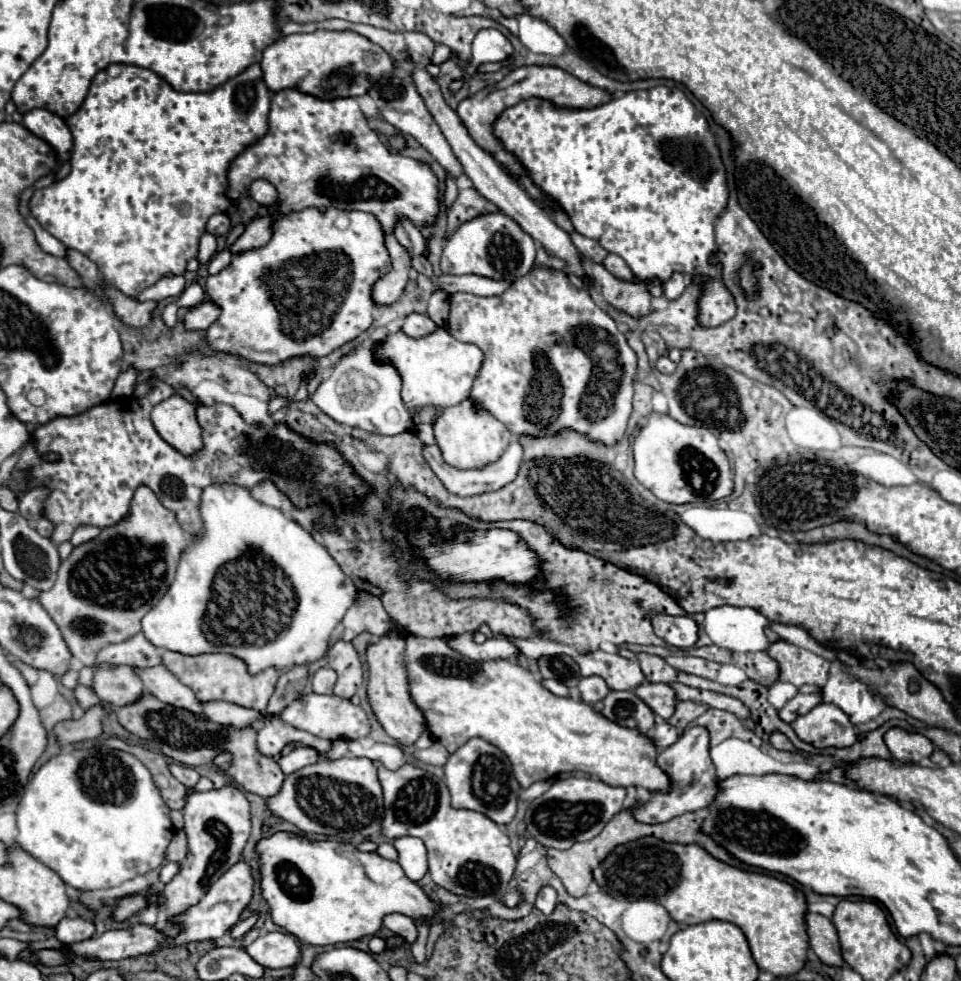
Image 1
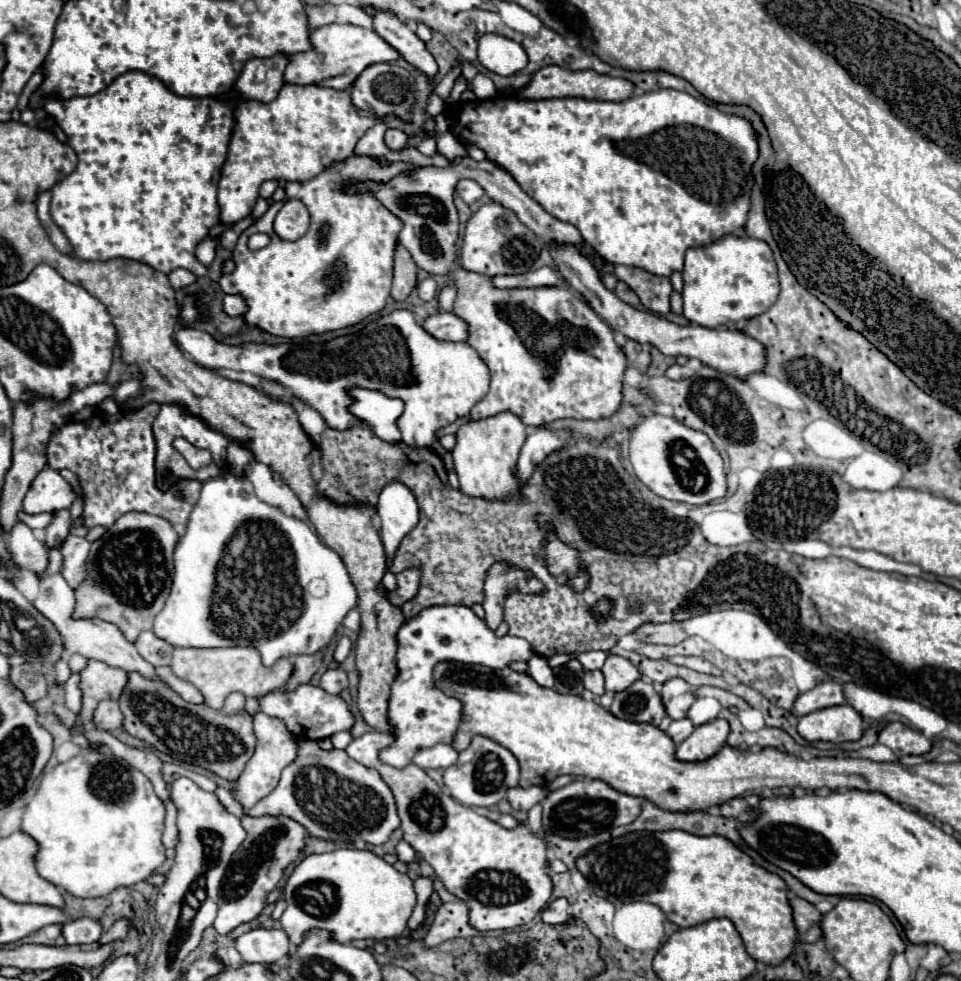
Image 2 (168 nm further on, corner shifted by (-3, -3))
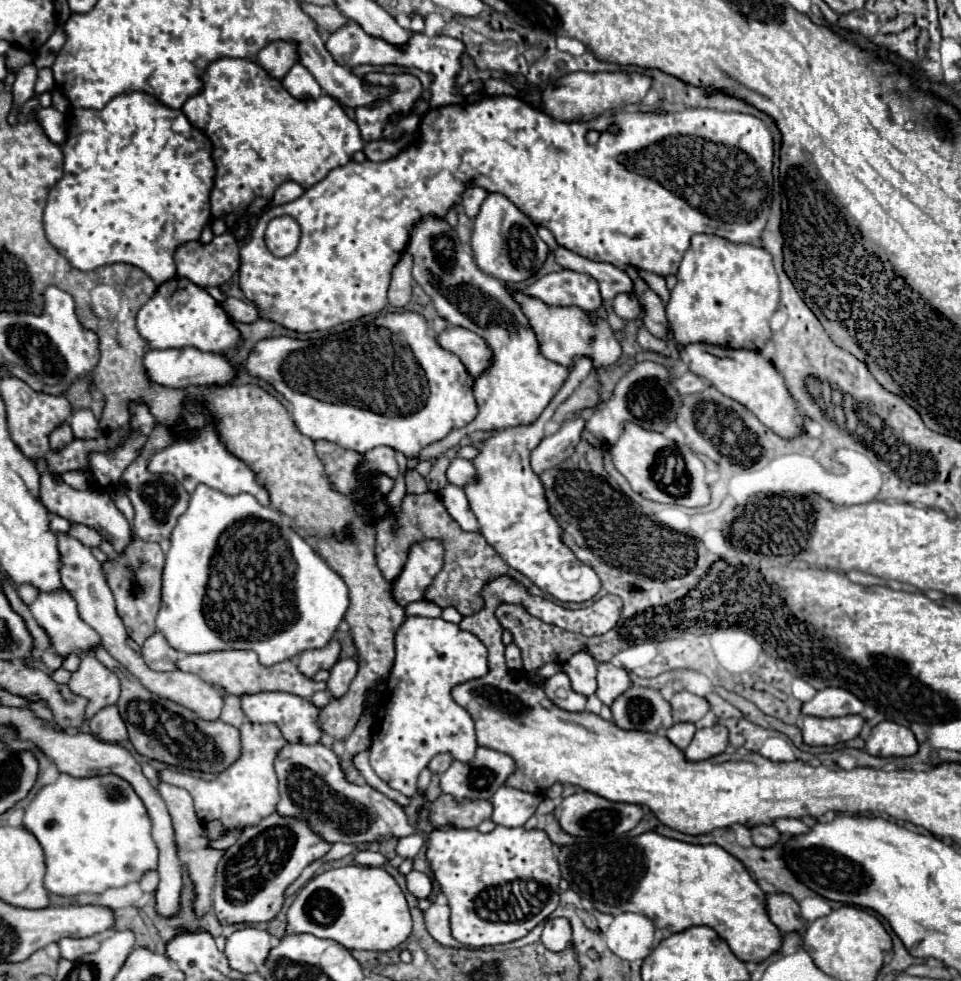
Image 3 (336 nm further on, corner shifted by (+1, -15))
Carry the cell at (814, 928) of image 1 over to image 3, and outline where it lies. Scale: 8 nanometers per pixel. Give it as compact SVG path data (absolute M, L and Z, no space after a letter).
M784 892L766 894L766 912L782 934L802 928L800 906L790 894Z

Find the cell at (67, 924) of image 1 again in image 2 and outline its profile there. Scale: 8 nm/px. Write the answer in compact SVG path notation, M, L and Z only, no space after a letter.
M78 918L62 926L62 936L66 938L66 944L92 944L100 940L102 926L92 918Z

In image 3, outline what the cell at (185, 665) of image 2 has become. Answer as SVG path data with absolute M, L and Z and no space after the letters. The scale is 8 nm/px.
M226 650L226 652L206 652L206 654L186 654L178 660L178 670L192 672L200 676L204 682L212 686L220 686L226 692L234 696L242 694L256 694L266 690L278 690L278 692L290 692L302 698L310 698L318 690L326 690L326 682L312 682L308 676L302 676L298 672L296 664L292 660L278 662L274 666L262 666L258 662L258 656L254 650Z

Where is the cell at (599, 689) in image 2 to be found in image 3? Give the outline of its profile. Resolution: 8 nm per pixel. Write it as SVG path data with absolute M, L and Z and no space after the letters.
M588 650L576 652L566 664L564 672L568 674L574 692L592 696L596 692L596 660Z

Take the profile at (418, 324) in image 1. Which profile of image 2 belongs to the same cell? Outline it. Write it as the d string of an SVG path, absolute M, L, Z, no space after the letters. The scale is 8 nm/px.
M438 312L434 316L428 316L422 322L422 328L426 328L428 334L432 334L436 340L452 340L462 342L466 340L466 324L452 312Z

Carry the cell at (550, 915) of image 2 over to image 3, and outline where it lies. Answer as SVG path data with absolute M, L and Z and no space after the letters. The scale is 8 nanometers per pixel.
M566 918L548 920L542 932L542 944L552 952L562 952L572 944L572 926Z

